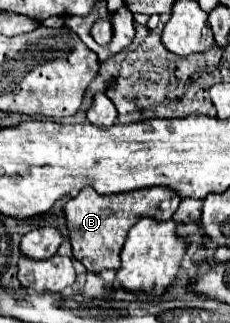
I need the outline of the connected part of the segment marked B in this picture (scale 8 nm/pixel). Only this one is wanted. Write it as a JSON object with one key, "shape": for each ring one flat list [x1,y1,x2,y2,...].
{"shape":[[83,188,79,196,71,198,63,206,63,214,67,220,69,242,73,246,73,256,85,264,89,272,101,272,105,268,117,270,121,266,119,252,125,244,127,232,137,220,151,216,157,222,171,220,181,198,175,190,169,188,141,188,125,194,99,196,93,188]]}

